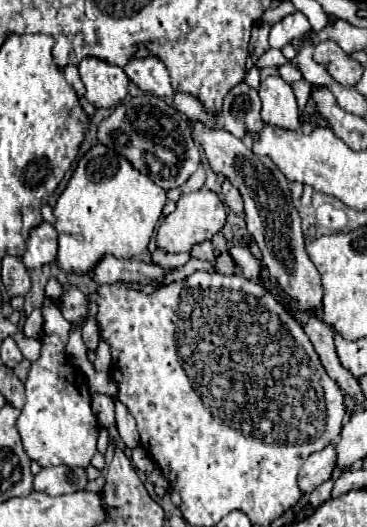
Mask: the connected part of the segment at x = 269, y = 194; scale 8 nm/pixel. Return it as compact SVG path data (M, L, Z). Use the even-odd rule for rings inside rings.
M195 122L193 138L203 146L209 166L223 174L241 192L245 202L245 222L247 230L263 252L263 266L277 280L279 288L291 298L291 302L301 310L321 308L321 278L313 262L305 252L305 240L301 232L301 218L291 204L291 188L281 170L271 162L271 158L255 156L251 148L225 132L223 128L207 130L203 124ZM221 138L221 140L219 140Z

